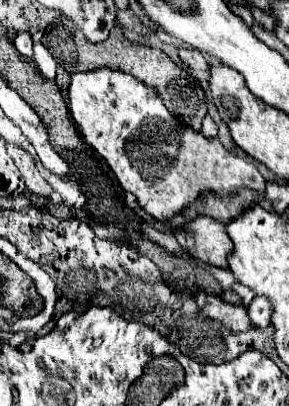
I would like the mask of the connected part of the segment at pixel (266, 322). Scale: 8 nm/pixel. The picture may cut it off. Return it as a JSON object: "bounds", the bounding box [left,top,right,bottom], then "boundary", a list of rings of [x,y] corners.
{"bounds":[248,296,270,330],"boundary":[[[254,296],[252,304],[248,306],[248,314],[250,314],[250,320],[254,322],[254,326],[258,330],[266,330],[270,326],[270,302],[268,298],[264,296]]]}

